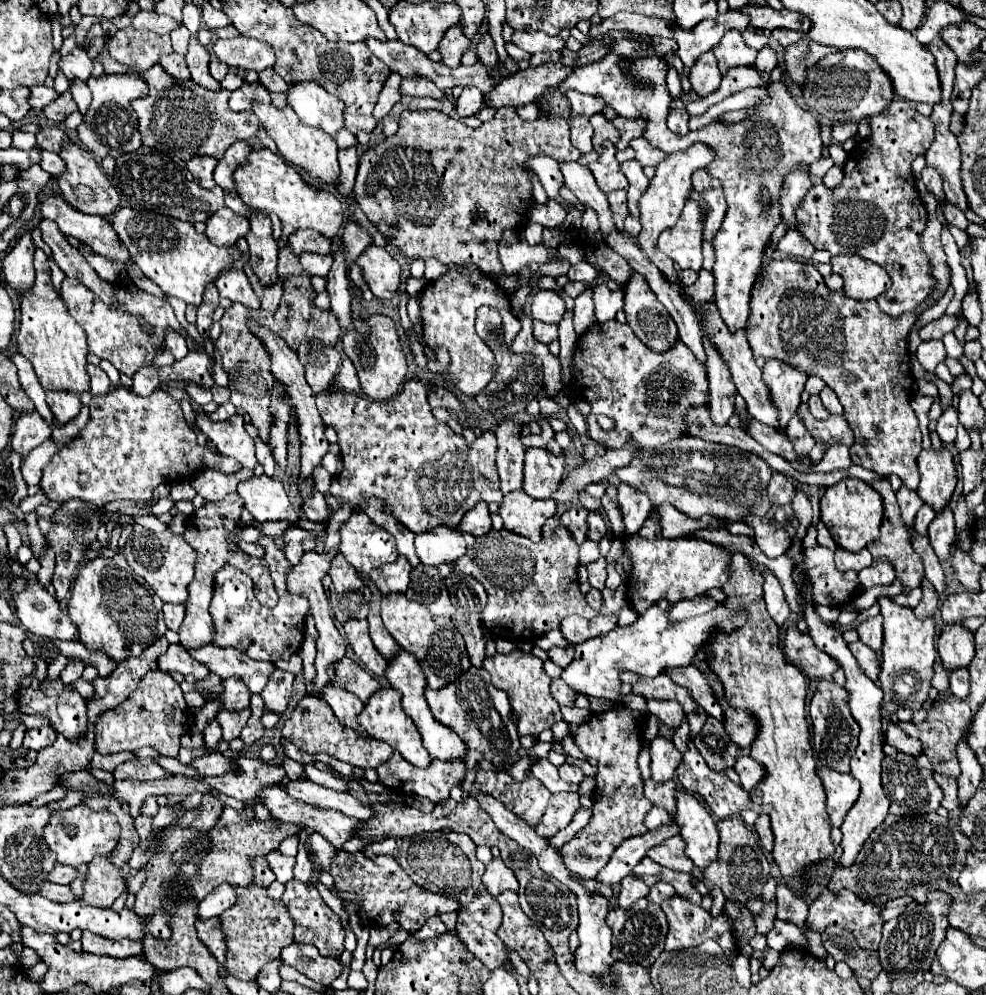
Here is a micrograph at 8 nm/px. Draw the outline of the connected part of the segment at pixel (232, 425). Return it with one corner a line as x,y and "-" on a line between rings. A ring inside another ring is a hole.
200,413
196,415
196,423
216,443
222,455
234,457
246,469
254,469
258,465
254,441
244,429
242,415
232,415
230,419
216,423
206,413

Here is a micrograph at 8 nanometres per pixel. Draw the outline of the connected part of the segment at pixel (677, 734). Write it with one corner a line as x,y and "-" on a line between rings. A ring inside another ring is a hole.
684,719
682,725
674,731
674,737
672,737
672,741
674,741
674,745
680,753
684,753
688,749
688,737
690,737
690,727
688,727
688,721

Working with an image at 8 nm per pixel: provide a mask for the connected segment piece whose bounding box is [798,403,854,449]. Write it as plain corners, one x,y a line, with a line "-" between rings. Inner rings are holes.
800,403
798,417
802,419
804,427
814,437
814,441
822,443
826,449
832,447
832,445
846,445
846,447
850,447
854,443
854,433
850,429
850,425
846,423
846,419
840,417
840,415
830,415
828,419
818,421
818,419
814,419
810,415
808,405

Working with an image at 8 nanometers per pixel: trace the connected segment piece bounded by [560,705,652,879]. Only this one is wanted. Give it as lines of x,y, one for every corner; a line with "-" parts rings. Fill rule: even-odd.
614,705
608,711
592,713
582,725
570,724
569,735
588,759
594,757
598,763
598,799
592,807
590,823
580,829
564,847
560,847
560,855
566,869
570,869
574,875
582,879
594,879
624,839
646,833
642,821
652,803
646,801
642,793
642,777
638,767
640,727
626,705

